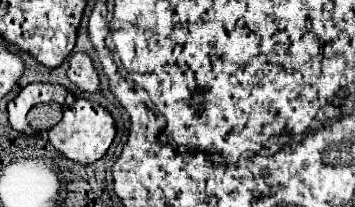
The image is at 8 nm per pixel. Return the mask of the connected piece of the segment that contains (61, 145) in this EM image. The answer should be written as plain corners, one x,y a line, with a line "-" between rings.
43,83
41,89
39,89
39,103
49,103
49,101
67,103
69,109
63,113
63,119
53,129
47,131
45,139
51,141
51,145
57,151
61,151
71,161
77,161
81,165
95,163
97,159
101,159
107,153
109,145
113,143
113,137
115,137
115,131
117,131
117,125
115,125
115,119
111,117
111,113
103,105
99,105
95,101
89,101
89,99
83,99
83,97
73,97
61,85

